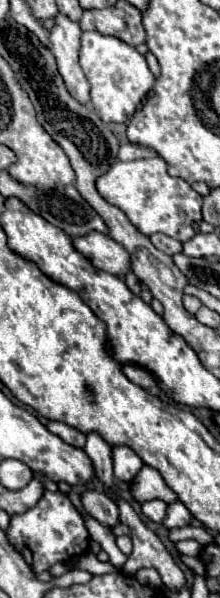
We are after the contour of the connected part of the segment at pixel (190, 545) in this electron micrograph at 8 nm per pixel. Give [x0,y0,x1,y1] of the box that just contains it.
[175,540,201,556]

